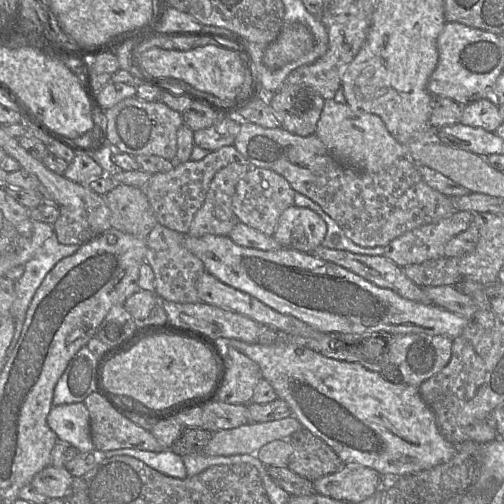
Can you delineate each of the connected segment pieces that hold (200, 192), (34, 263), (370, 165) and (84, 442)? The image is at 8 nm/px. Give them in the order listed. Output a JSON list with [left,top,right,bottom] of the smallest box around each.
[[144,146,248,235],[7,233,80,356],[314,98,407,172],[47,402,95,452]]

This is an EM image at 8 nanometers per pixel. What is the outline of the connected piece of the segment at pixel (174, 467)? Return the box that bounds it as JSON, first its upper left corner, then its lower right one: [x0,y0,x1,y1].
[105,448,188,479]

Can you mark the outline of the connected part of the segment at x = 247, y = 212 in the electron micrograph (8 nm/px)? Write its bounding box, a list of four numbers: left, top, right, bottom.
[232,168,296,236]

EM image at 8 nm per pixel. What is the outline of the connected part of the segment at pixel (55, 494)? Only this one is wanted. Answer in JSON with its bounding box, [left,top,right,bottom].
[31,464,73,499]

